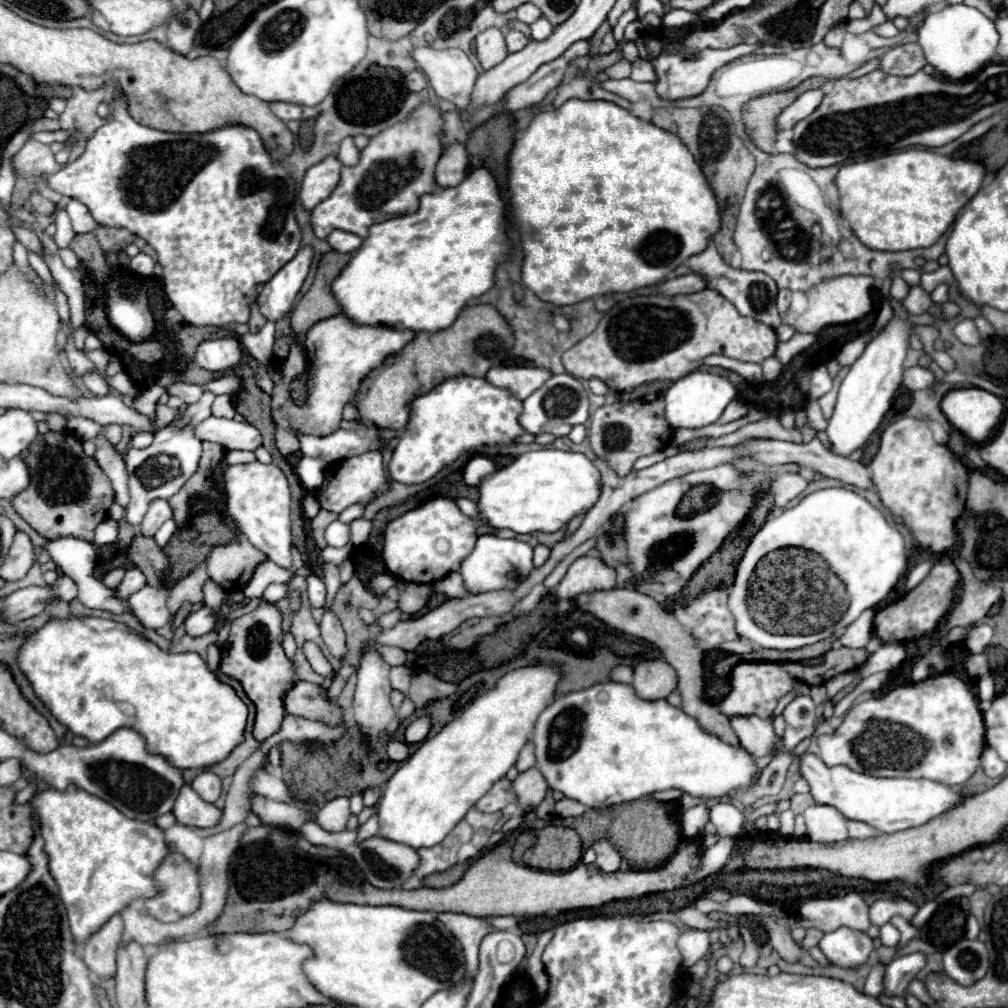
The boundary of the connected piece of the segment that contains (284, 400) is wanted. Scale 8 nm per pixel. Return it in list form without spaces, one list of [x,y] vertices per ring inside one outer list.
[[[338,314],[322,320],[310,328],[304,340],[304,348],[310,360],[310,394],[306,406],[292,406],[290,394],[286,394],[286,384],[278,384],[272,394],[272,416],[276,422],[276,446],[282,456],[298,450],[298,440],[288,428],[296,428],[312,436],[328,436],[340,428],[342,410],[354,398],[360,382],[378,368],[390,354],[400,352],[416,332],[396,330],[386,326],[366,326],[354,324],[348,316]]]

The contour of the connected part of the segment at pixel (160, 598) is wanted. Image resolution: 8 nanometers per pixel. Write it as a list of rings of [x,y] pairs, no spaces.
[[[144,586],[138,592],[134,592],[128,598],[128,604],[132,608],[132,614],[152,630],[158,630],[160,626],[170,622],[170,610],[166,606],[166,592],[162,588]]]

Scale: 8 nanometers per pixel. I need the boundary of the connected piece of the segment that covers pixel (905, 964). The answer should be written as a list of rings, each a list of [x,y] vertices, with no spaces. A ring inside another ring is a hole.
[[[922,952],[894,958],[884,970],[882,994],[884,996],[904,996],[908,984],[916,978],[916,974],[922,970],[924,964],[926,964],[926,958]]]

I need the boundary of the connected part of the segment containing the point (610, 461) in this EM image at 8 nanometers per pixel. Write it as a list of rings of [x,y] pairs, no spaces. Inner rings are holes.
[[[648,394],[634,402],[614,402],[598,408],[590,422],[590,448],[596,458],[604,460],[618,476],[626,476],[640,456],[664,450],[672,442],[672,428],[664,416],[664,394]]]

